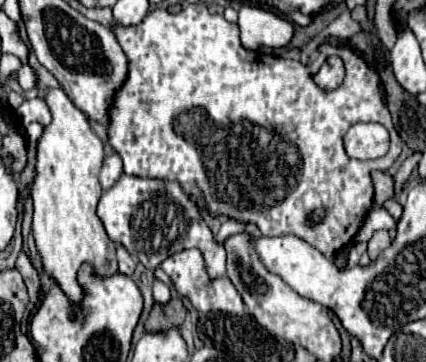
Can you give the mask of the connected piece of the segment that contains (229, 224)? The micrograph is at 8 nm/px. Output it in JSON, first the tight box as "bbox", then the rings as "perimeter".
{"bbox":[217,218,245,242],"perimeter":[[[223,218],[221,220],[221,228],[219,228],[219,232],[217,232],[217,242],[223,242],[227,236],[231,236],[231,234],[237,234],[237,232],[243,232],[245,230],[245,222],[237,222],[237,218]]]}

